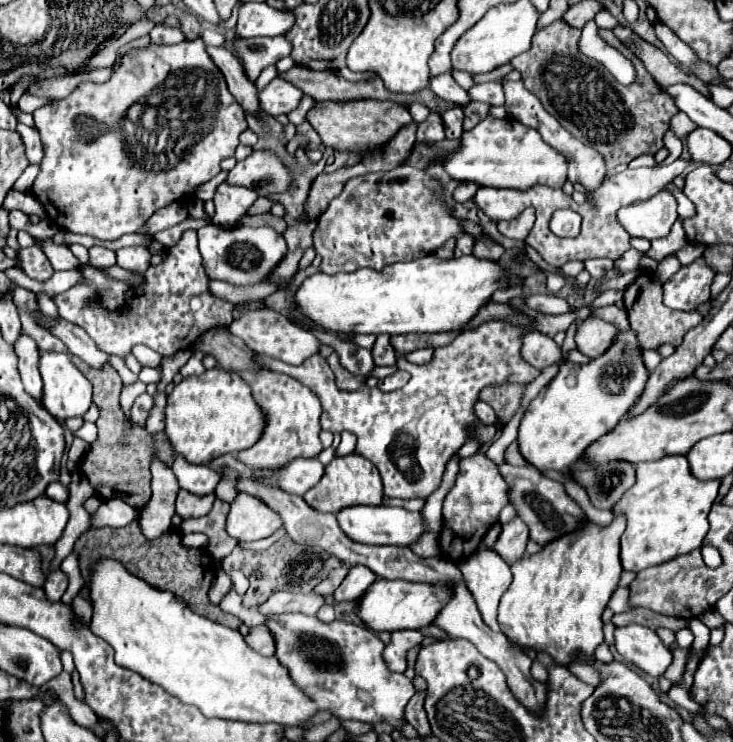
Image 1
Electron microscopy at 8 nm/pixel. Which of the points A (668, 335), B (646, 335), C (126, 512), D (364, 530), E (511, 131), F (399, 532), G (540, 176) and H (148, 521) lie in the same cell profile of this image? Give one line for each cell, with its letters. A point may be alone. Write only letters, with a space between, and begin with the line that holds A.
A B
C
D F
E G
H

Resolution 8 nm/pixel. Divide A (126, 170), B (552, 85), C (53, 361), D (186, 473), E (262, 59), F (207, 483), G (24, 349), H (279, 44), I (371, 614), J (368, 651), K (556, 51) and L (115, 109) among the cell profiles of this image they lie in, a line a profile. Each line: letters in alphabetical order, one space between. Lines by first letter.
A L
B K
C
D F
E H
G
I
J

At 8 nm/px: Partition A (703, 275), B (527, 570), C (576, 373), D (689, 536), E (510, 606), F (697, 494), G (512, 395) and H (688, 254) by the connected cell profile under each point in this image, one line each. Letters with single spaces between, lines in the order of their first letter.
A
B E
C
D F
G
H

